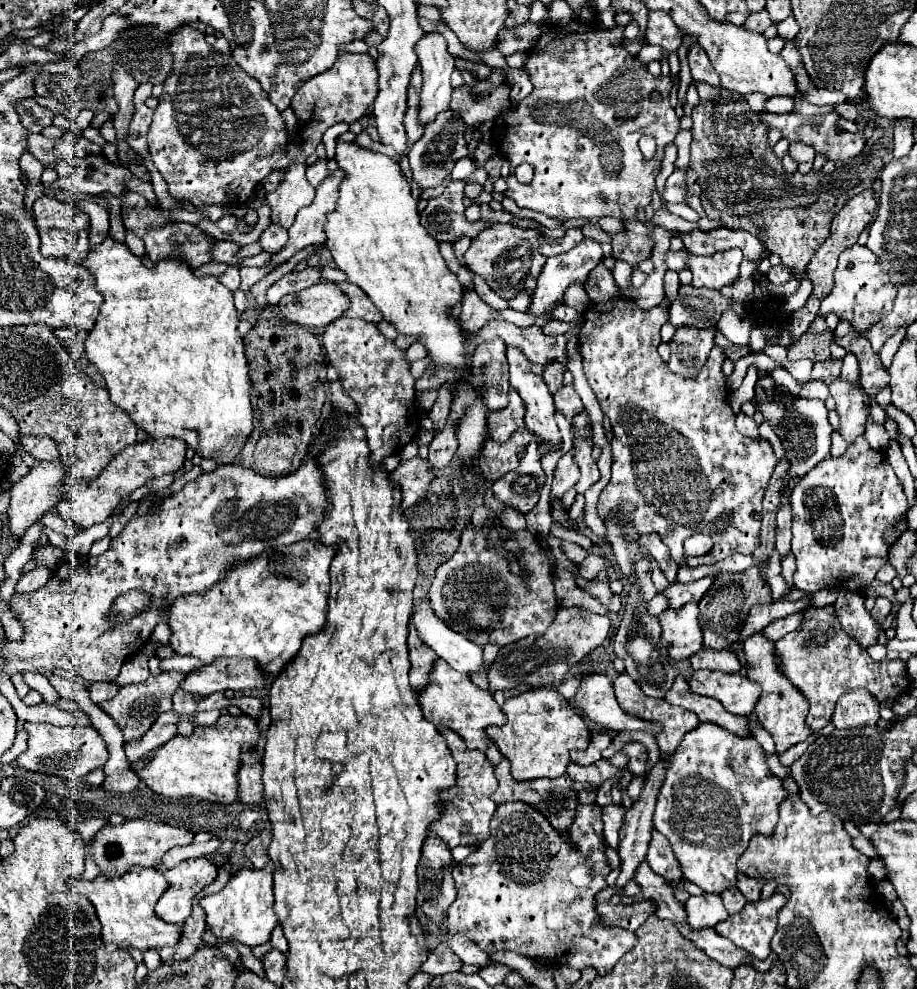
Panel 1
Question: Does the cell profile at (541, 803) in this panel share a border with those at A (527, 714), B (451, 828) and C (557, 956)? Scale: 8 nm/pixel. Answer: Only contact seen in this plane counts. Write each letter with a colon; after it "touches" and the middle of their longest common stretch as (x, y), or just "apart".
A: touches (530, 779)
B: touches (497, 788)
C: touches (544, 813)

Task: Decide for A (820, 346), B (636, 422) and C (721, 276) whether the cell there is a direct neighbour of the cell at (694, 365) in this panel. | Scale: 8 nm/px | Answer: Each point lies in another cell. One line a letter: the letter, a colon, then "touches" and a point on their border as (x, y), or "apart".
A: apart
B: touches (679, 374)
C: apart

